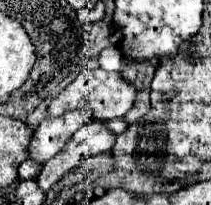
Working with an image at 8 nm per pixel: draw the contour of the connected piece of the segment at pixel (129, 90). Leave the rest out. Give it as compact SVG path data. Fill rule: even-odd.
M84 69L56 99L52 99L50 107L48 107L48 115L50 117L60 117L66 111L72 111L76 107L80 107L82 103L90 103L90 107L94 109L94 117L98 121L110 121L116 117L124 117L130 107L136 101L136 87L130 81L124 81L124 77L116 71L104 71L104 69Z

